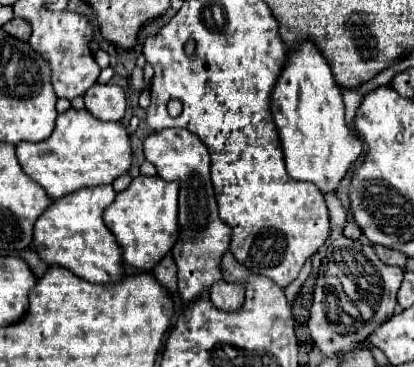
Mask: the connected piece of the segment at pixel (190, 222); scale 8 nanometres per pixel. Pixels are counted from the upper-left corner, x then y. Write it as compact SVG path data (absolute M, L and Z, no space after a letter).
M166 128L148 134L144 140L144 156L156 166L160 178L178 180L180 184L180 236L172 250L172 256L178 266L178 292L186 302L192 302L194 298L208 292L210 286L222 278L220 258L222 252L228 250L232 236L230 226L218 216L210 180L210 156L200 138L182 128Z

